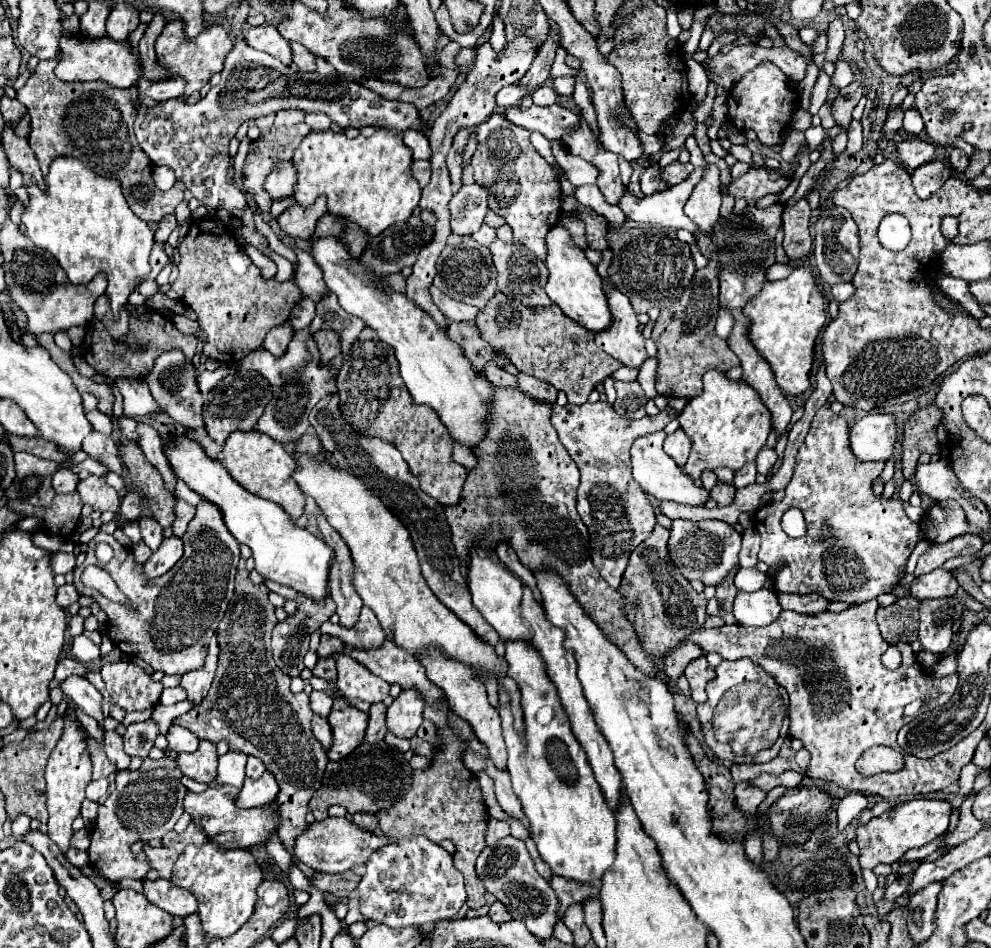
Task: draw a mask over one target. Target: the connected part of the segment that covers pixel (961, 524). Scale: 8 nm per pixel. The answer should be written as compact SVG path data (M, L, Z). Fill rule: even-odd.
M954 500L936 502L932 508L928 508L926 516L922 516L920 530L930 544L944 544L956 536L972 532L960 504Z

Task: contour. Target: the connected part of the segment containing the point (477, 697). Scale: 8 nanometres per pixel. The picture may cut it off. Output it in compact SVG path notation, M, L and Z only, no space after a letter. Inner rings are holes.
M428 648L422 656L420 656L422 664L426 666L426 672L428 672L428 678L438 684L440 688L444 688L446 696L448 696L448 702L452 704L454 712L468 720L468 724L472 726L472 730L476 732L476 736L488 746L488 752L496 764L496 768L506 768L506 744L504 744L504 738L502 738L502 728L500 728L500 716L498 716L498 710L494 706L490 706L488 698L486 698L486 688L480 680L472 678L472 672L468 670L468 666L464 668L464 664L454 664L454 660L448 660L446 656L440 654L440 650L436 648Z

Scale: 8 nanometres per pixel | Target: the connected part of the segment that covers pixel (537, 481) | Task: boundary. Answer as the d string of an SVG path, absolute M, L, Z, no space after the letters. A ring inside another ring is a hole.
M492 386L492 392L496 392L496 400L492 400L492 428L488 428L488 436L480 440L480 448L472 452L476 456L476 468L468 470L460 502L444 510L446 522L452 530L452 542L458 558L462 560L464 572L468 568L468 548L472 540L476 540L476 536L480 536L480 540L486 540L486 548L496 548L500 540L506 540L518 552L520 562L528 566L532 572L554 570L566 582L568 590L574 594L578 604L582 604L582 610L602 628L604 636L614 646L618 646L640 672L656 676L656 658L644 652L644 646L636 636L636 630L632 630L632 624L624 616L624 596L620 596L618 590L610 588L592 564L588 552L588 528L576 512L576 490L580 484L580 472L574 460L568 456L566 448L560 444L556 430L552 428L552 404L542 400L532 402L530 396L518 388ZM492 482L498 482L500 492L496 496L492 494ZM496 500L500 500L502 514L496 514Z

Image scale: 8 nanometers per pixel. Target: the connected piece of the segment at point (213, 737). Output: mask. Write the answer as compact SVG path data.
M240 560L234 596L216 630L220 640L220 660L212 688L200 706L174 718L174 724L180 724L198 738L214 744L224 740L232 752L256 756L264 762L266 770L276 776L280 786L276 796L276 812L280 812L278 836L292 854L294 838L308 826L304 820L308 800L320 788L328 756L310 728L312 708L308 694L292 694L288 688L288 674L276 668L272 660L270 632L276 624L278 620L274 606L268 602L268 590L250 582L244 560Z

